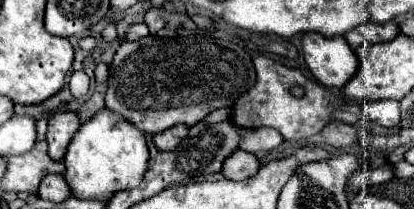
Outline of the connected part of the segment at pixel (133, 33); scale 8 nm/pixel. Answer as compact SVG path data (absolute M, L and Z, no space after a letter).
M135 23L135 25L131 25L131 27L125 31L125 39L127 39L127 41L137 41L137 39L141 39L141 37L145 37L145 35L149 35L149 29L147 29L145 23Z

